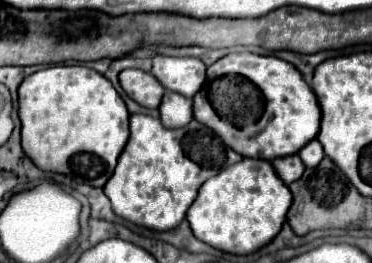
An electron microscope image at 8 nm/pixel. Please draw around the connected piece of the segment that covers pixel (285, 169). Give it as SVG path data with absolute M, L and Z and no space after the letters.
M298 154L284 156L284 158L274 158L272 166L274 166L274 170L278 172L278 176L282 178L284 184L290 184L290 182L298 180L302 176L302 172L304 172L304 164L302 164Z

